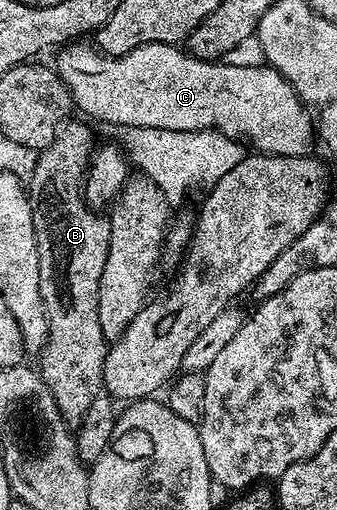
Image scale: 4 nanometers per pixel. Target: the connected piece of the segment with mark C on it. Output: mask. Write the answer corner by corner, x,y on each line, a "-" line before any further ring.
70,43
61,50
62,53
56,62
56,68
60,79
68,87
70,98
73,99
75,106
80,110
83,109
88,116
89,120
94,121
107,121
110,125
116,127
126,126
128,128
164,128
167,131
190,131
199,132
202,129
214,130
218,133
223,133
226,137
235,138
239,142
245,143
247,146
255,145
253,148
260,153
271,153
277,157
305,157
311,152
310,144
316,141
316,125
312,120
312,113
307,106
303,105
298,93
290,82
284,80
280,74
269,65
259,63
259,65
225,65
225,60
219,59
216,61
202,61
198,57
191,55
185,48
178,45
169,45
168,43
148,43
136,47
132,51
128,51
119,57
109,57
107,53
99,51
97,48
82,45
86,43

